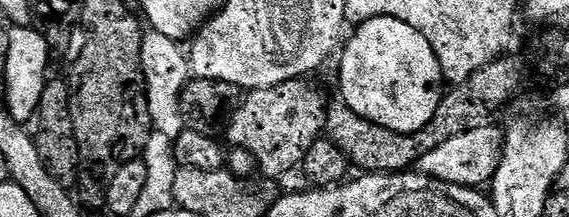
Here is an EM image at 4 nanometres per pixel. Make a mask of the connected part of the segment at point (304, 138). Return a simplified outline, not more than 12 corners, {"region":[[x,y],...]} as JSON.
{"region":[[299,78],[247,91],[225,143],[263,177],[301,169],[328,96]]}

